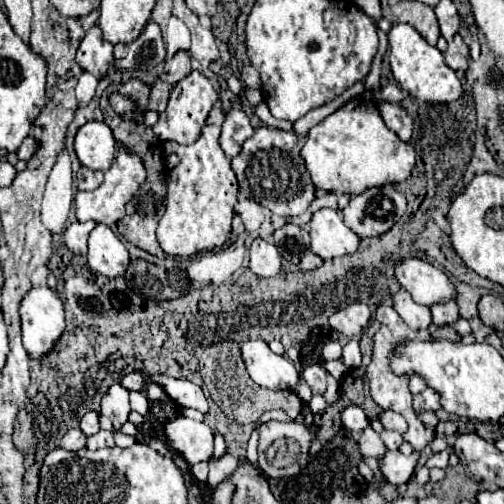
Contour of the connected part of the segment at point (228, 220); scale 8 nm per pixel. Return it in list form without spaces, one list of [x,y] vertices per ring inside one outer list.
[[[216,105],[206,119],[202,135],[192,145],[179,145],[172,141],[164,143],[166,154],[175,153],[180,163],[168,173],[166,211],[160,219],[156,237],[166,255],[194,255],[200,251],[212,251],[224,247],[230,239],[234,205],[238,201],[238,181],[230,167],[230,159],[222,153],[218,137],[222,131],[224,109]]]

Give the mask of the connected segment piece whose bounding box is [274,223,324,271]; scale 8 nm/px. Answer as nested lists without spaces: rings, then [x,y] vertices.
[[[288,223],[288,225],[280,227],[278,231],[274,231],[274,241],[276,241],[278,253],[286,261],[298,265],[302,271],[316,269],[316,267],[320,267],[324,263],[322,257],[312,253],[310,235],[308,235],[308,231],[304,227]]]

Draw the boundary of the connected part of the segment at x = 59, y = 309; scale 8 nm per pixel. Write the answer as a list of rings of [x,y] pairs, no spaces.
[[[48,285],[32,287],[30,293],[26,293],[26,297],[22,299],[20,323],[22,323],[24,349],[30,353],[30,357],[40,359],[44,353],[48,353],[54,347],[54,343],[58,341],[58,337],[64,331],[64,305],[62,305],[58,293],[54,289],[50,289]]]

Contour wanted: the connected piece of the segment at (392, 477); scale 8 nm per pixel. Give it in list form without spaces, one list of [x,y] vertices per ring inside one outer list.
[[[386,451],[382,459],[378,459],[378,467],[382,475],[388,479],[392,485],[404,485],[410,481],[416,463],[418,463],[418,453],[414,451],[412,455],[402,455],[400,451]]]

